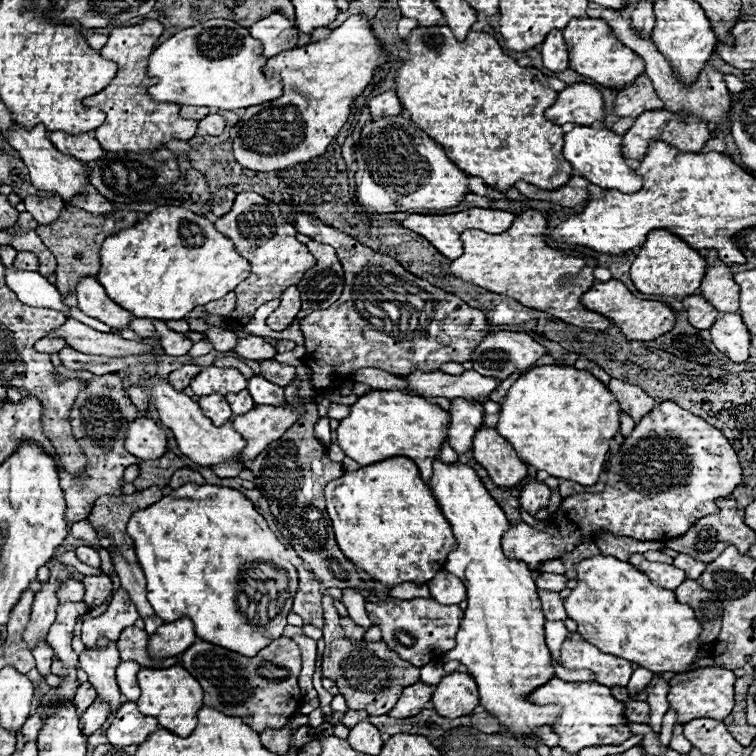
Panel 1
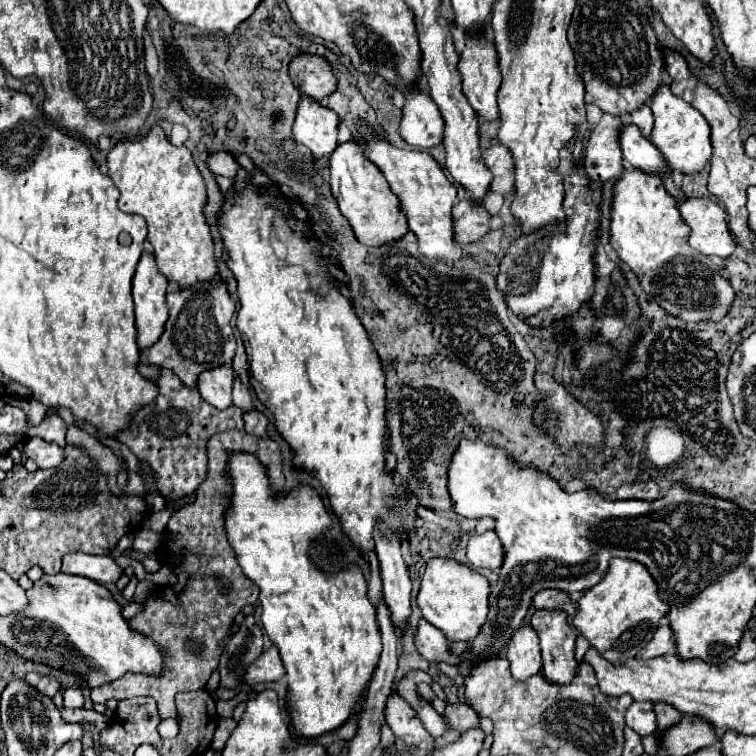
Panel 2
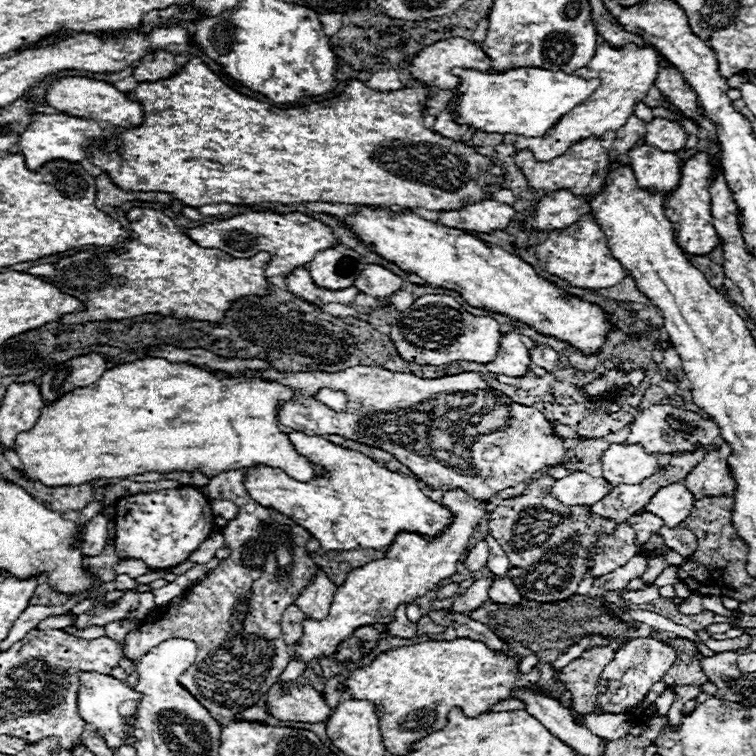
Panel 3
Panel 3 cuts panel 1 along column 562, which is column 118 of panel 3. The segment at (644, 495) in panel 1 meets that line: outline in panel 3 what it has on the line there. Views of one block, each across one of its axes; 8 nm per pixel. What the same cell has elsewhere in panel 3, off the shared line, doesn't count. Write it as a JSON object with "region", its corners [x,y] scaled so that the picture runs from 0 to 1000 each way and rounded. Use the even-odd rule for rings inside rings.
{"region":[[[254,643],[230,648],[177,653],[153,664],[151,725],[159,738],[180,738],[204,754],[217,754],[243,743],[283,704],[278,661]]]}

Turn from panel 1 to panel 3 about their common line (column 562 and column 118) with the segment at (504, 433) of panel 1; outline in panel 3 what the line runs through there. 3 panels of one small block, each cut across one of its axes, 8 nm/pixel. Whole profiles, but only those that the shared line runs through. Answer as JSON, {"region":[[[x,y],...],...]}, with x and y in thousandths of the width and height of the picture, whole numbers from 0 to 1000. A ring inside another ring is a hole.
{"region":[[[188,474],[188,476],[177,476],[169,481],[159,481],[153,487],[146,487],[135,495],[135,500],[114,513],[103,513],[95,516],[93,521],[82,524],[77,532],[61,534],[56,540],[56,548],[48,558],[48,563],[40,571],[26,571],[21,577],[21,587],[19,587],[19,598],[24,601],[24,606],[32,614],[32,630],[42,632],[42,635],[53,635],[61,643],[103,643],[111,638],[122,638],[130,632],[169,632],[169,630],[183,630],[183,627],[193,627],[193,624],[212,624],[212,627],[222,627],[222,624],[257,624],[262,622],[265,627],[272,627],[275,632],[283,632],[291,624],[302,624],[303,622],[317,622],[317,619],[333,619],[341,614],[357,616],[357,619],[373,619],[378,627],[384,627],[386,632],[394,632],[399,638],[413,635],[415,630],[423,630],[429,622],[423,616],[415,616],[405,603],[394,601],[392,593],[386,590],[386,585],[381,582],[381,571],[376,571],[370,566],[368,558],[368,540],[370,534],[381,532],[392,519],[370,505],[357,505],[357,503],[347,503],[347,500],[325,500],[325,497],[302,497],[302,500],[291,500],[286,495],[286,489],[270,489],[262,487],[259,481],[249,481],[249,479],[222,479],[217,474]]]}

